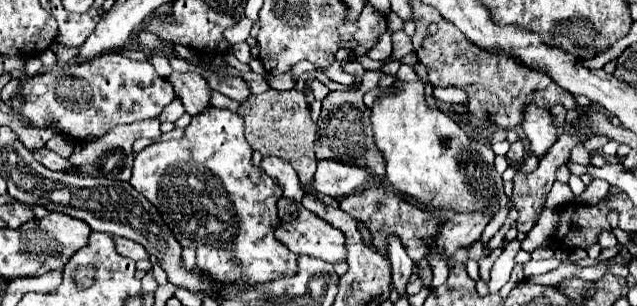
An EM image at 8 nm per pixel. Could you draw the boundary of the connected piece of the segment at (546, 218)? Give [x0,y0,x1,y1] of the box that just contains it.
[521,209,559,253]

